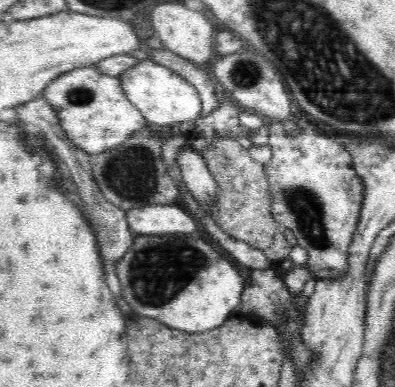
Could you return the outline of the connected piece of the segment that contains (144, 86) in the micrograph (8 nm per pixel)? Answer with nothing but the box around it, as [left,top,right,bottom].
[117,59,202,130]

